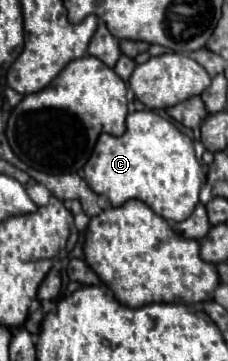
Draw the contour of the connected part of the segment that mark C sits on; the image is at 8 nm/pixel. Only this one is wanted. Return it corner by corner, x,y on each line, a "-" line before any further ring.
138,111
128,115
124,135
100,135
84,165
84,177
88,187
98,195
108,197
114,207
128,199
140,199
160,217
168,221
184,221
192,215
198,203
202,167
194,157
192,141
182,131
154,111

